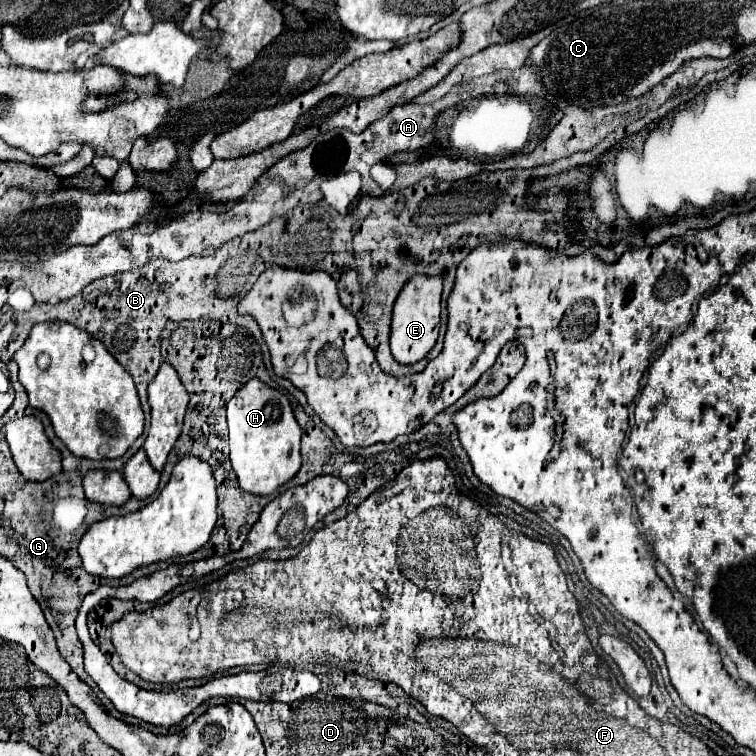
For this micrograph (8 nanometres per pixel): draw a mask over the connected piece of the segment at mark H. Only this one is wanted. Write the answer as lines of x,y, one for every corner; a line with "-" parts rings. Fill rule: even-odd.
250,379
228,401
230,427
230,461
238,483
254,495
270,495
288,483
300,469
300,437
302,429
294,419
290,401
260,379

